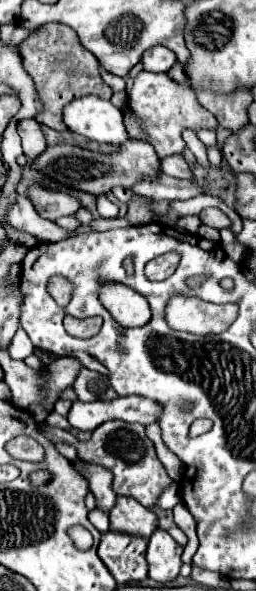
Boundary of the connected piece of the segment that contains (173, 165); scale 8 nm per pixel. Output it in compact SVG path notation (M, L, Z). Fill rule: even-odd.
M181 154L161 160L161 172L163 174L171 174L173 178L191 178L193 176L189 164L185 162L185 158Z

